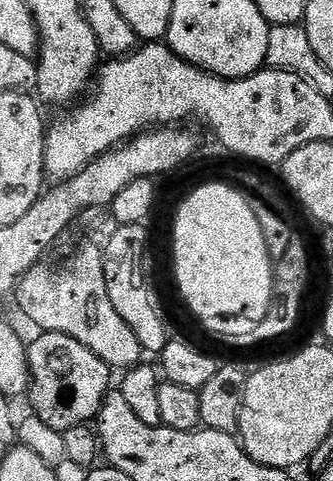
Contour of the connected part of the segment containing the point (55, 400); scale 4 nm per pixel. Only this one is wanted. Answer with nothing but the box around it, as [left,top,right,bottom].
[27,330,111,431]

